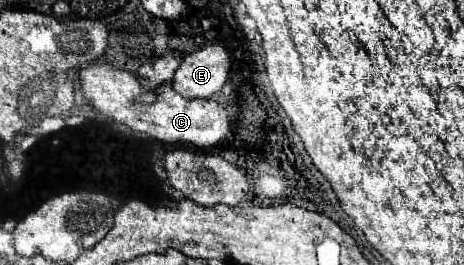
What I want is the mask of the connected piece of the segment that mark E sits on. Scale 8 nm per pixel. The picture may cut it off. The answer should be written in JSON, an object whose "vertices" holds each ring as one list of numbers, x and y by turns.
{"vertices":[[206,45,182,57,172,77,172,87,184,99,208,99,222,91,230,69,230,53,222,45]]}

